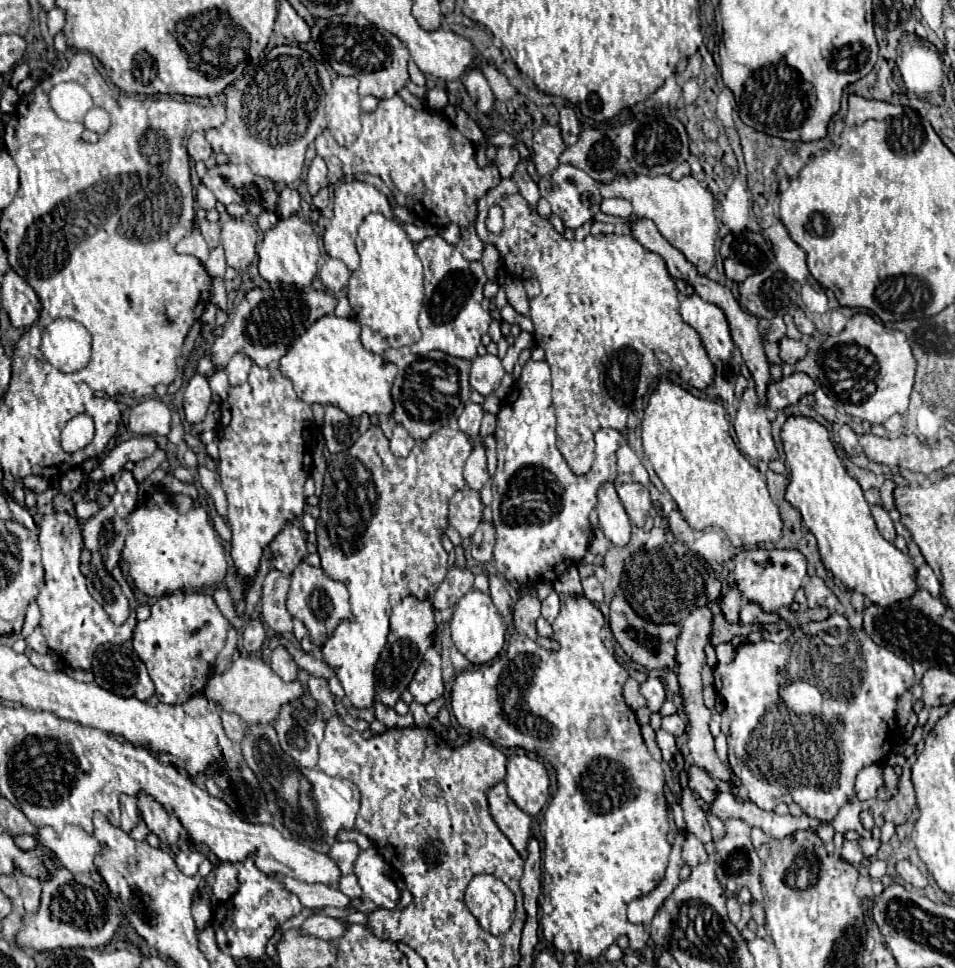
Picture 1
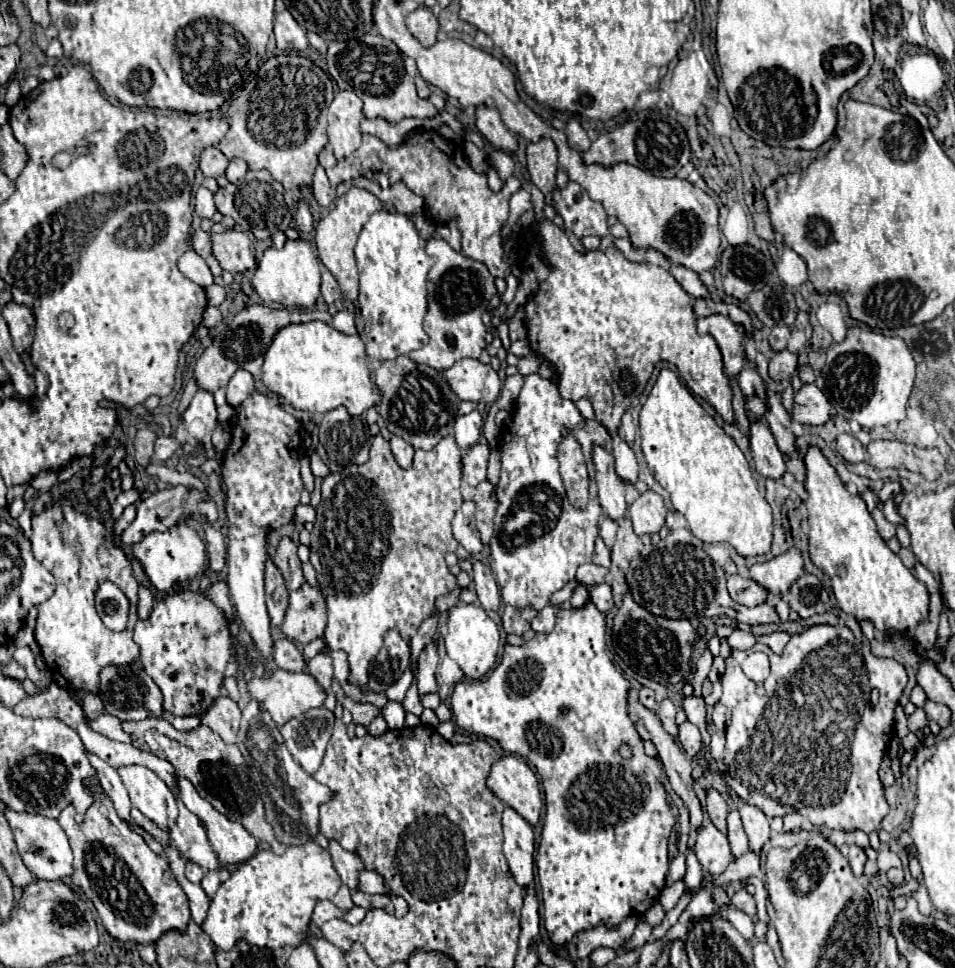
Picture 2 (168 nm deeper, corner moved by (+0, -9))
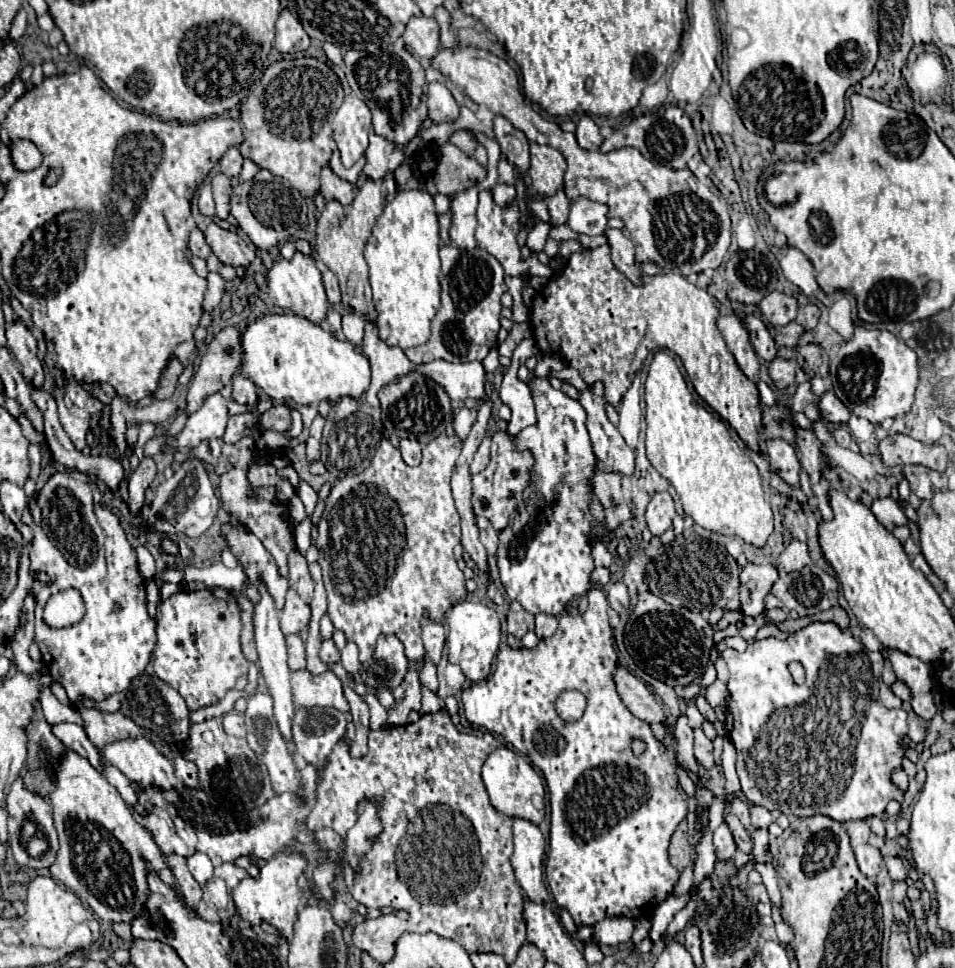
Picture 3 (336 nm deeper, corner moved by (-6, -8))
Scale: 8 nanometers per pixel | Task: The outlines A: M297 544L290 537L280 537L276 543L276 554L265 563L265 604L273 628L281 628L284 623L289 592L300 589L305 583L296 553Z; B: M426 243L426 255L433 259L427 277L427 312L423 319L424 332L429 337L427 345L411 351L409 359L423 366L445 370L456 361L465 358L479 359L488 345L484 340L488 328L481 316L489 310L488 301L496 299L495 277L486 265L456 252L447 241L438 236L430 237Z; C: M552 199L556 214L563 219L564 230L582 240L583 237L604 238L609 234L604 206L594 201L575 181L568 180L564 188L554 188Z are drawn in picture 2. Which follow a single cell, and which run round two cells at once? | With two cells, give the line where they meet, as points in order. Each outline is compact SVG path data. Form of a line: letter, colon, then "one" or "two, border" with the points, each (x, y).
A: two, border (272, 557), (272, 562), (280, 572), (288, 592)
B: one
C: one

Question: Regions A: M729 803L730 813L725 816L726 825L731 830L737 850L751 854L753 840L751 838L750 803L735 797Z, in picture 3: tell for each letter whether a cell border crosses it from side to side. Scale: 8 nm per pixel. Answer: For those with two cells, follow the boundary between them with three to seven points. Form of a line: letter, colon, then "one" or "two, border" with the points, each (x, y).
A: two, border (730, 813), (740, 822), (750, 830)

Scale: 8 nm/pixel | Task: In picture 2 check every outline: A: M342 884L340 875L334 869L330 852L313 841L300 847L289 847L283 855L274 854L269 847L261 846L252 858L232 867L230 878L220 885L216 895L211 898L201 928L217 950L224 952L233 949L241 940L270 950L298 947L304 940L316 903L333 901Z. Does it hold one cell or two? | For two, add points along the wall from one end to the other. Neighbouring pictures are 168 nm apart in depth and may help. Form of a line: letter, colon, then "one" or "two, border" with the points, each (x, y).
A: one

